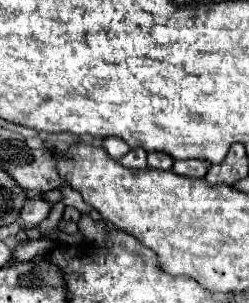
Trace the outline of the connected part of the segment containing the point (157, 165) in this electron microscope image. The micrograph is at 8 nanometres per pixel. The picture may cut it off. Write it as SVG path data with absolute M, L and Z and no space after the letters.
M149 153L147 155L149 167L151 169L163 169L163 171L171 171L173 167L173 157L167 153Z

